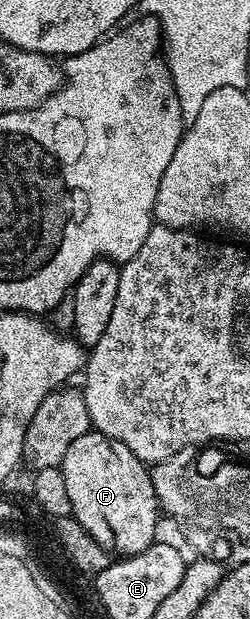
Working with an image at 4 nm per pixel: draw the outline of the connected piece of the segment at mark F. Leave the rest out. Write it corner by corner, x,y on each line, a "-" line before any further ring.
85,432
76,438
76,442
72,442
72,446
68,446
68,454
64,454
60,467
64,474
64,487
68,490
68,502
72,502
70,515
80,522
80,526
84,526
84,530
88,530
88,534
92,534
92,538
96,538
96,542
100,542
100,546
121,558
140,554
156,543
157,536
154,535
158,532
160,513
158,495
154,489
156,480
150,477
151,469
136,458
124,442
116,442
116,438
108,438
103,432

